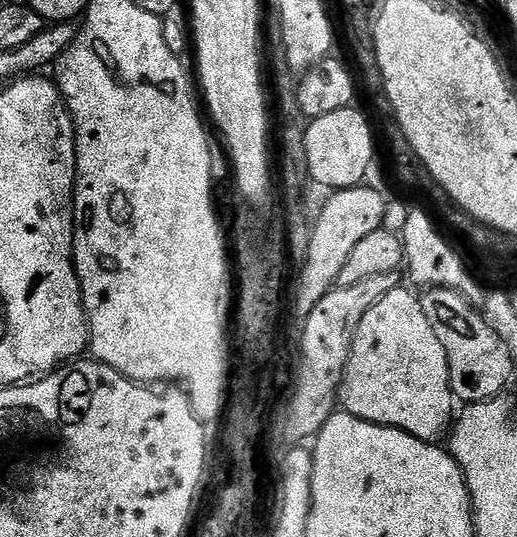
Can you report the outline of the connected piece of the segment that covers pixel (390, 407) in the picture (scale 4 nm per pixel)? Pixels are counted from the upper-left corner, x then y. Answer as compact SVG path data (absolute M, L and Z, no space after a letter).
M406 287L385 295L385 299L369 307L365 319L361 319L351 348L351 362L343 376L341 405L354 417L374 425L400 429L422 441L438 442L438 437L443 432L444 436L452 428L457 402L451 392L449 359L445 355L445 347L441 347L441 339L437 339L437 331L433 331L433 323L429 323L425 315L422 300L418 296L414 297Z

